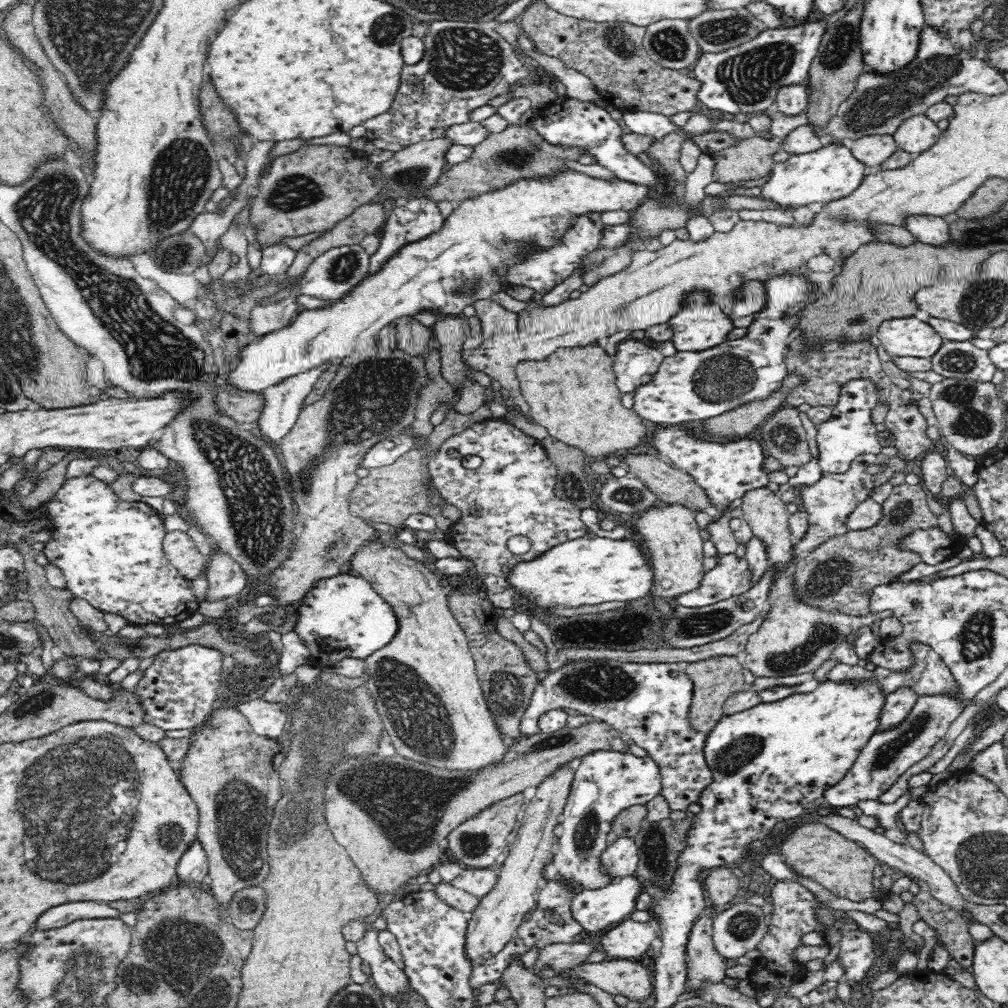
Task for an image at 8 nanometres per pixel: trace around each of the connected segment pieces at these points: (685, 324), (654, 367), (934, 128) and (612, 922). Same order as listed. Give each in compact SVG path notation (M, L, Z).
M692 294L686 307L668 323L673 331L672 344L678 353L704 352L728 340L728 334L735 328L733 321L726 311L709 304L709 296Z
M632 335L620 340L612 357L612 369L616 371L616 385L622 394L635 391L636 388L652 382L654 374L658 372L665 358L641 335Z
M925 113L913 114L900 123L892 134L893 139L897 147L902 147L914 156L919 155L940 138L941 130L936 124Z
M634 874L632 876L624 876L611 885L604 886L600 890L581 890L575 894L571 900L570 910L572 918L579 922L579 925L587 933L604 932L612 930L615 925L630 918L631 913L635 910L635 901L641 890L641 881Z

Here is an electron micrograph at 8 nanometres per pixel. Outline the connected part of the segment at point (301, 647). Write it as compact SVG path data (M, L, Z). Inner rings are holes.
M292 629L288 633L281 636L283 648L280 652L278 670L280 675L292 674L296 670L296 666L307 664L312 657L312 650L306 647L306 641L302 635L296 633L296 629Z

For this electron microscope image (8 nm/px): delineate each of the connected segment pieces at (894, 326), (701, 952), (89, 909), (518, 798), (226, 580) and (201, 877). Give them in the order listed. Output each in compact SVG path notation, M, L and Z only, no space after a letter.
M921 315L882 322L875 335L893 358L931 358L944 341Z
M705 914L692 926L688 944L688 990L700 992L704 983L717 983L725 978L724 970L727 967L724 958L716 952L713 930L713 918L708 918Z
M94 901L67 902L43 913L36 924L37 930L61 927L76 919L120 918L122 912L110 904Z
M519 793L483 808L475 815L464 819L464 822L461 822L446 835L447 853L452 859L466 864L468 868L477 869L490 866L496 862L496 858L505 855L510 837L514 833L513 826L521 816L524 806L524 796Z
M215 554L208 558L205 568L208 580L206 602L218 602L228 597L234 597L247 588L247 580L237 562L227 554Z
M197 840L182 855L175 873L177 883L186 886L208 881L208 857Z

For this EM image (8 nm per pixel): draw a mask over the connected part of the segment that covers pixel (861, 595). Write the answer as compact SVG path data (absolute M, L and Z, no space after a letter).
M907 483L896 485L892 488L890 496L881 504L881 517L874 526L864 530L841 530L839 534L813 548L808 556L798 559L795 563L794 577L796 577L796 587L798 587L800 597L812 605L832 611L844 611L847 615L855 617L863 617L872 613L870 600L873 589L896 581L900 574L908 572L910 568L922 562L920 553L900 547L900 542L916 530L930 530L939 526L939 517L928 509L929 496L924 486Z

